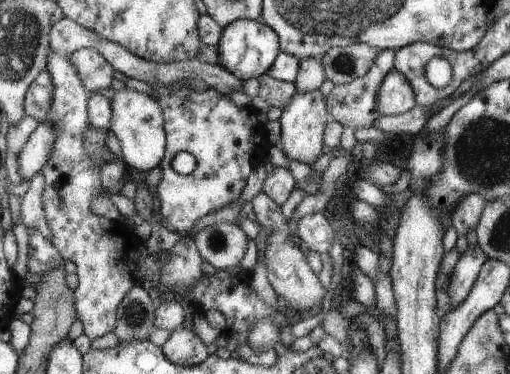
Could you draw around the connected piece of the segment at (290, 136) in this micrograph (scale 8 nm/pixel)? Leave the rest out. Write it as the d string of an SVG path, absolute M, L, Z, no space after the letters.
M319 89L305 91L304 93L295 92L281 111L278 119L280 124L280 150L289 160L311 165L325 150L323 132L324 126L329 121L329 110L324 102L324 96L321 95Z

